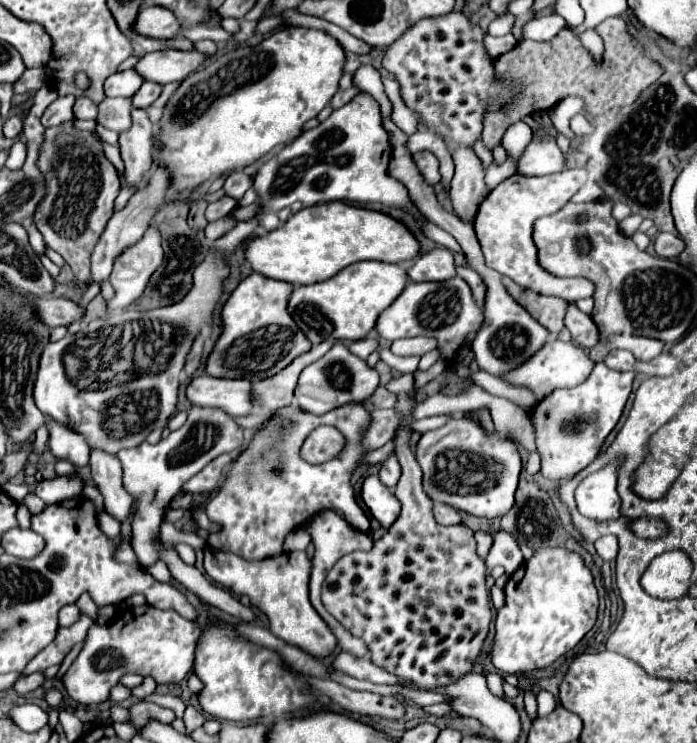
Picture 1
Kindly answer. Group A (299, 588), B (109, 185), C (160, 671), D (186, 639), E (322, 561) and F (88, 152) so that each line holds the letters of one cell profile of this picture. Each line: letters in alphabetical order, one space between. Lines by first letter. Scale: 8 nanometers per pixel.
A
B F
C D
E

